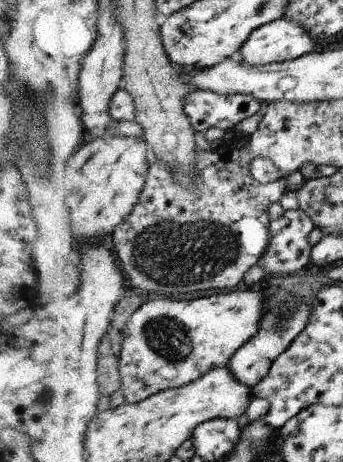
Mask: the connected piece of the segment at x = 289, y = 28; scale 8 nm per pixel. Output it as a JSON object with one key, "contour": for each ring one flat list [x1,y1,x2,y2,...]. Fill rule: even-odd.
{"contour":[[281,18,255,31,240,52,245,63,268,66,299,59,303,54,313,52,315,44,299,22]]}

